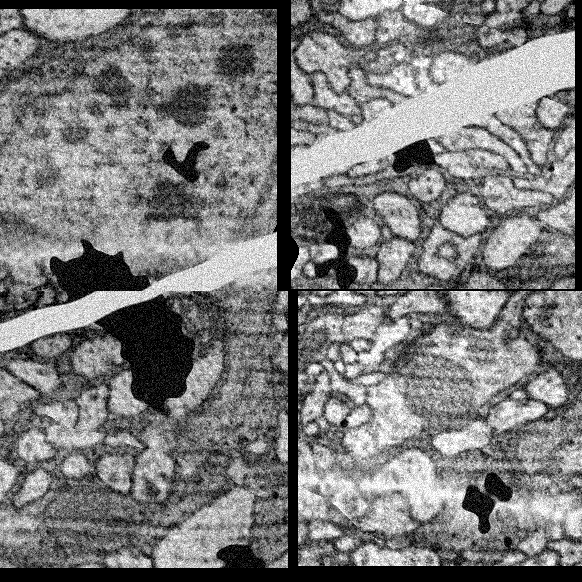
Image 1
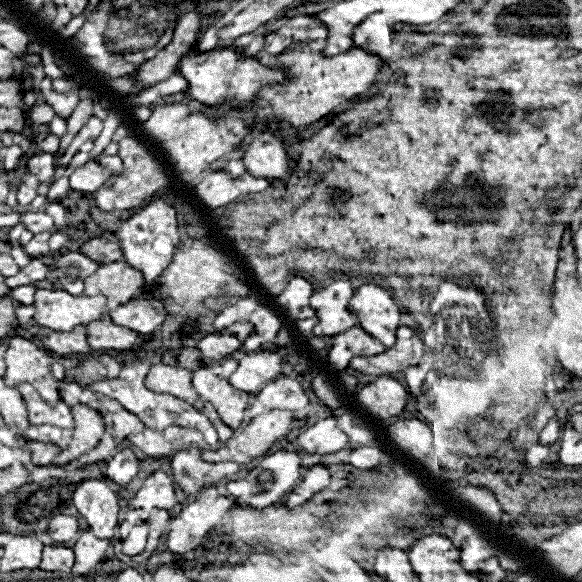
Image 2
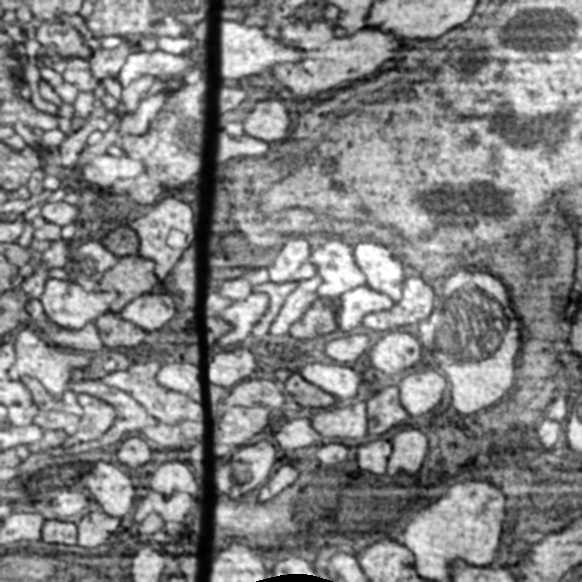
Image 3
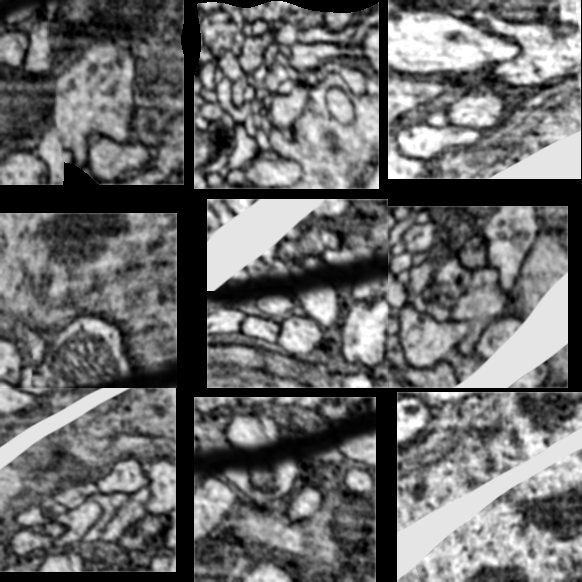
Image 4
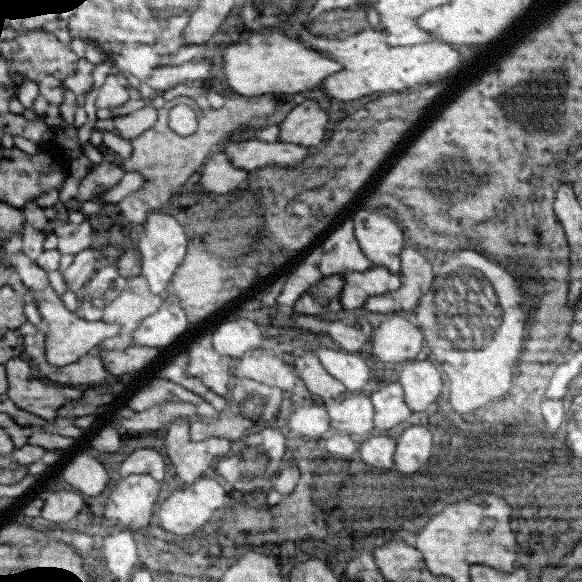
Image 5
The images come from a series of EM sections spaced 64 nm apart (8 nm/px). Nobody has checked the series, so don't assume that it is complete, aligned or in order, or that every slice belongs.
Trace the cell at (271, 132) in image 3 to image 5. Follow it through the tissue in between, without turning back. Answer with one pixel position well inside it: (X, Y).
(303, 126)

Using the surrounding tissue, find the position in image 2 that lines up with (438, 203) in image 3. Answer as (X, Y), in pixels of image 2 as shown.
(434, 198)

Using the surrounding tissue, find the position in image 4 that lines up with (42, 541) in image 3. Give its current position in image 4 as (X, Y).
(242, 335)

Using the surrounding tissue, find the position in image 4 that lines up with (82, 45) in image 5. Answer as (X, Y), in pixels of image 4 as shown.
(252, 20)

